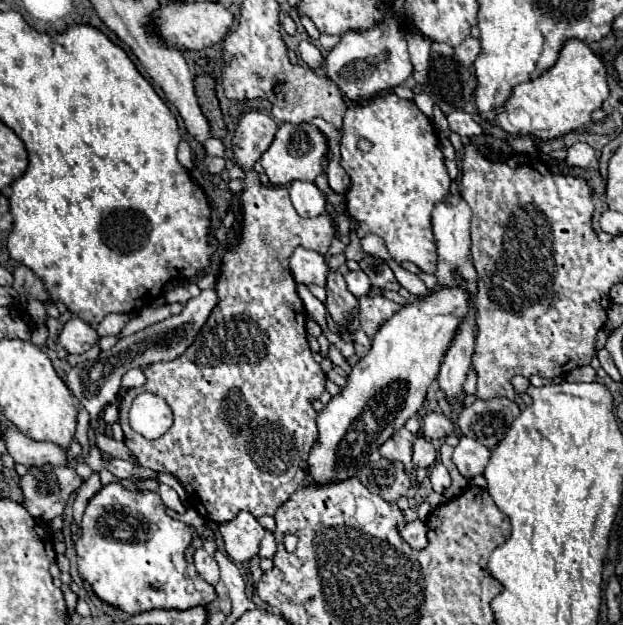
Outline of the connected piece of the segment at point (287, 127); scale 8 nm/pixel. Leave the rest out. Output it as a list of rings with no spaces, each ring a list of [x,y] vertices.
[[[301,122],[301,124],[281,124],[275,140],[271,144],[271,148],[261,156],[261,164],[265,168],[265,174],[269,176],[271,184],[275,186],[287,186],[295,180],[303,180],[303,182],[313,182],[321,172],[323,172],[323,158],[327,154],[327,142],[323,132],[309,124],[309,122]]]

